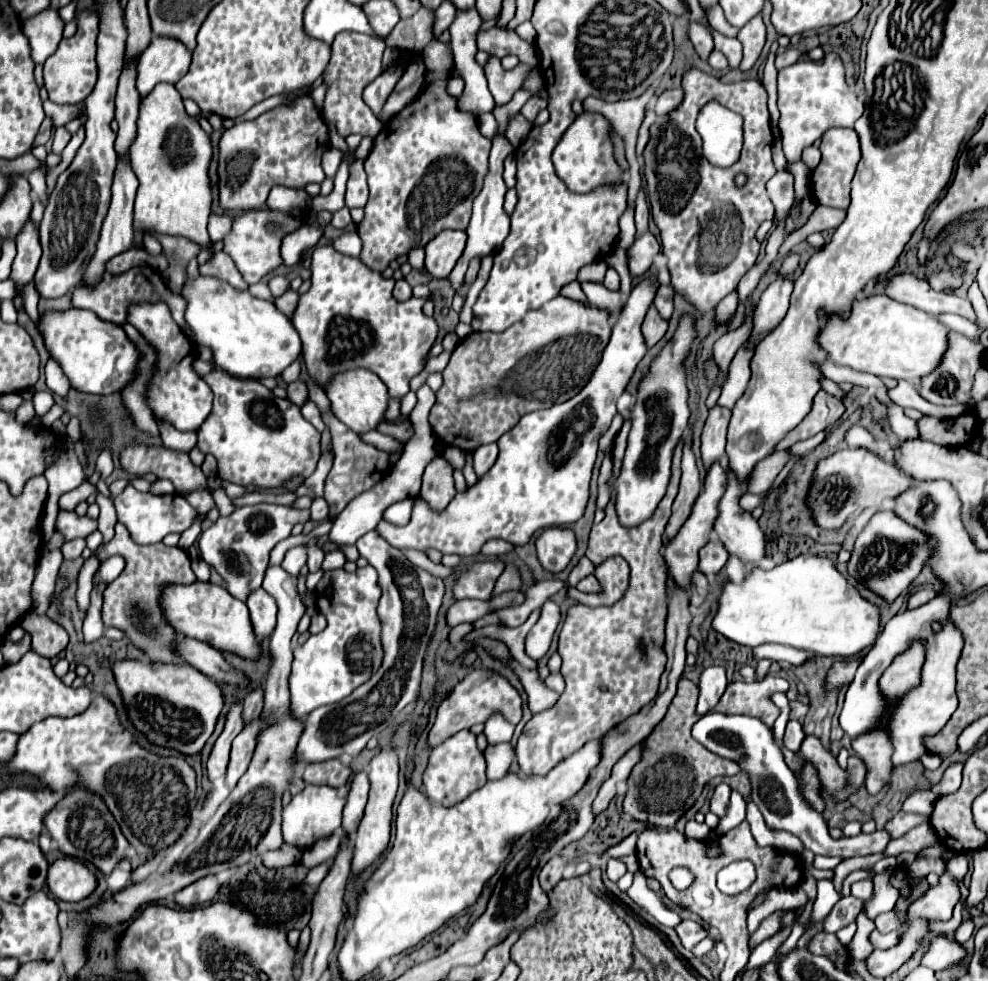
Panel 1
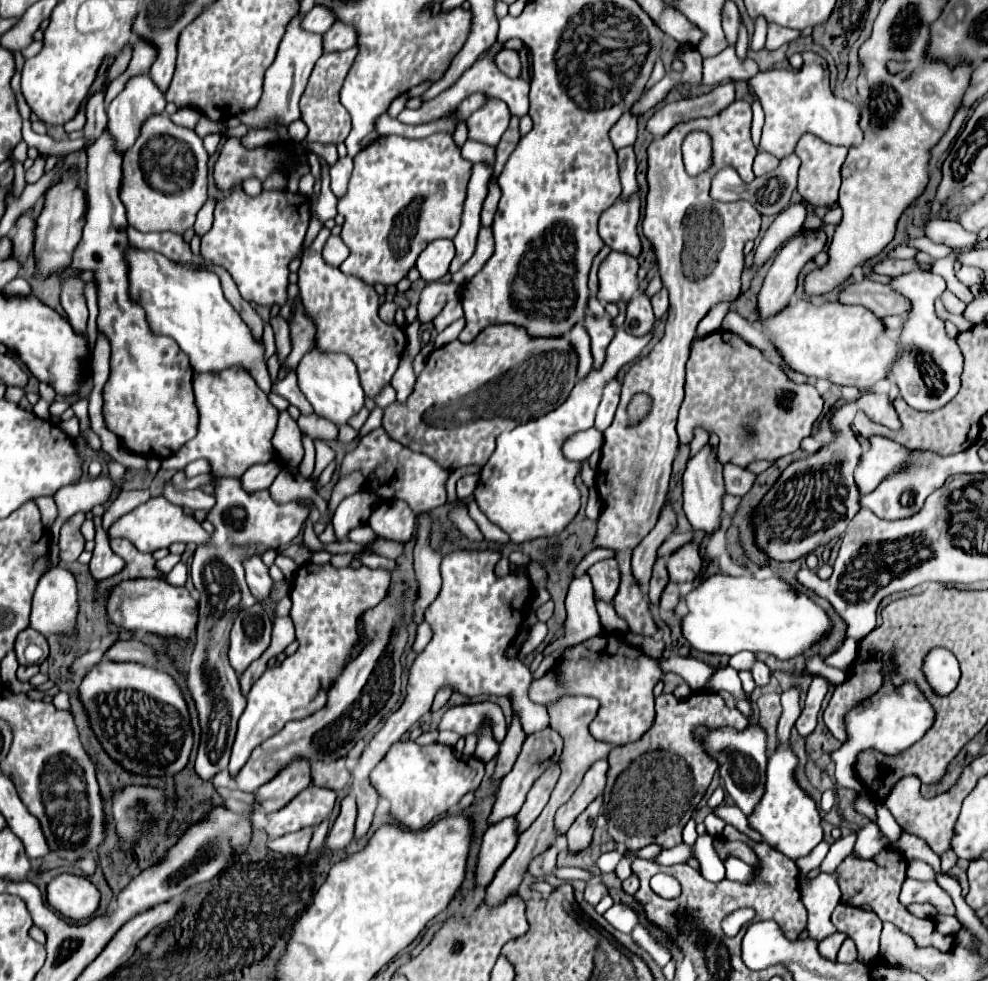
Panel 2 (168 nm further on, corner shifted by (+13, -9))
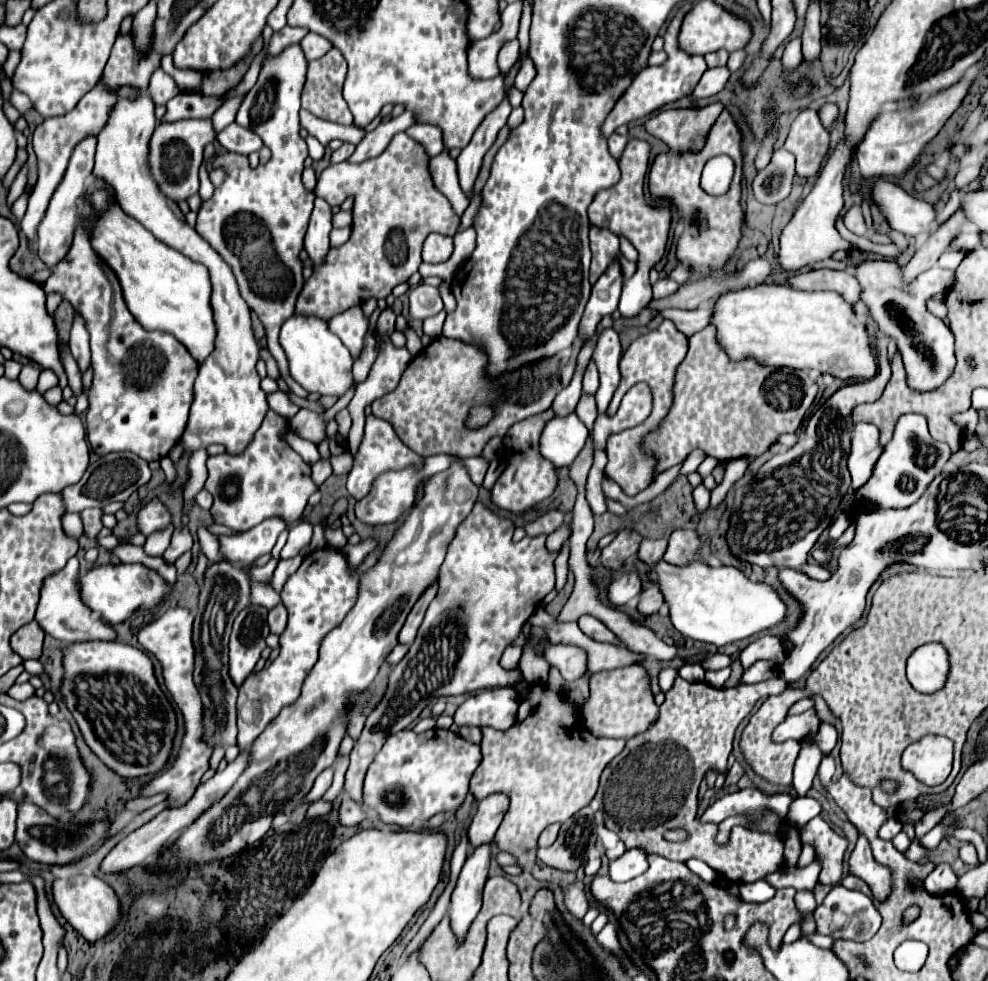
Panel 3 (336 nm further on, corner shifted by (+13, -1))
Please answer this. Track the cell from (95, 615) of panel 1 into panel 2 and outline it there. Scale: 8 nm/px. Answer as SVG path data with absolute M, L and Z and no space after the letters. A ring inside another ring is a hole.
M40 497L40 499L36 499L36 505L40 509L43 525L49 529L52 523L58 519L58 507L56 507L54 499L52 497Z

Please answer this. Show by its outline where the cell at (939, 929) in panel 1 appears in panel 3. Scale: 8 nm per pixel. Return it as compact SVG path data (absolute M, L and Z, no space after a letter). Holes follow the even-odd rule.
M834 887L822 905L814 911L816 921L816 933L830 935L832 939L852 939L852 941L868 941L874 937L874 933L880 929L880 915L872 905L872 899L866 897L860 891L850 891L840 887Z

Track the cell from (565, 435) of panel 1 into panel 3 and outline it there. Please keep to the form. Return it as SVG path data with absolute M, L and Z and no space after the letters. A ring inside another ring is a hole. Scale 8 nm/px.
M548 409L542 415L534 415L524 419L522 423L516 423L504 437L504 459L508 461L506 471L500 475L492 489L492 501L512 513L522 513L542 499L550 497L552 491L556 489L556 473L554 465L546 463L546 459L540 459L538 455L538 439L542 433L542 427L546 421L550 421L554 413Z

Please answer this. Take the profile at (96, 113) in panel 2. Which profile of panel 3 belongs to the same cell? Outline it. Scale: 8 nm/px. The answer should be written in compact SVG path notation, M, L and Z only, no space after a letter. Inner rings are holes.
M96 137L84 139L82 143L78 143L78 147L72 153L70 165L64 173L62 183L58 185L58 189L54 191L50 205L46 209L44 219L38 225L38 257L52 269L56 263L60 263L72 245L72 237L74 237L74 229L76 229L76 205L78 199L82 197L82 193L86 191L88 179L92 175L92 167L94 167L94 147L96 147Z

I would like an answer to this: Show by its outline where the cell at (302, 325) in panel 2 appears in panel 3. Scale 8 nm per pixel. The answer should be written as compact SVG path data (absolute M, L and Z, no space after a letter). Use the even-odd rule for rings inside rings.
M398 133L376 159L368 159L366 163L358 165L340 163L326 167L318 177L314 193L326 199L330 205L340 205L346 197L354 195L354 221L350 239L340 247L332 247L324 257L324 263L314 267L314 273L306 281L306 289L300 293L296 303L296 313L314 315L320 319L330 319L350 307L362 305L370 297L386 299L396 285L406 283L418 271L422 263L420 251L424 239L430 233L454 237L460 223L452 211L450 201L432 183L432 177L428 173L428 155L404 133Z

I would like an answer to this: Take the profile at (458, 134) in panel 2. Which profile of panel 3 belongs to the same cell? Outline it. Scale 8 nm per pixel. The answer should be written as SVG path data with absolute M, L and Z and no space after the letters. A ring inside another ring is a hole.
M444 149L438 157L428 161L428 171L430 177L436 185L436 189L450 201L454 213L458 217L462 217L462 213L466 211L466 207L470 205L468 197L460 191L460 183L458 183L458 171L456 171L456 161L448 157L448 151Z

